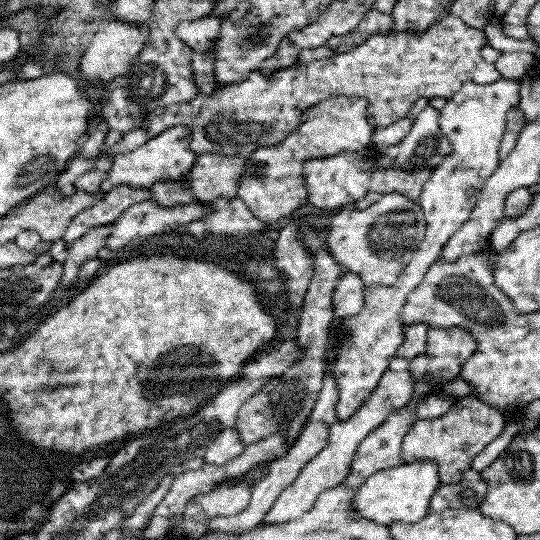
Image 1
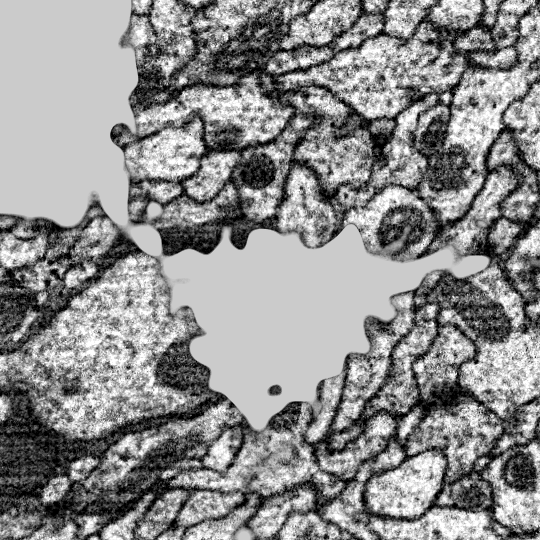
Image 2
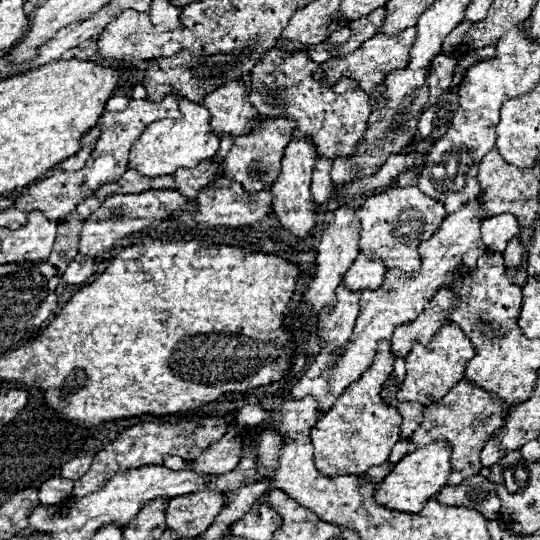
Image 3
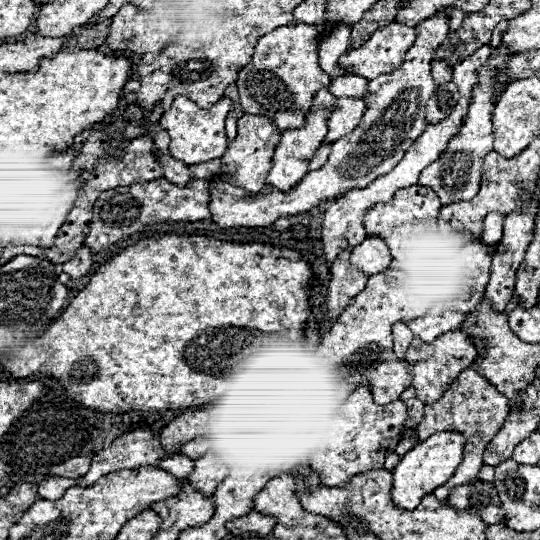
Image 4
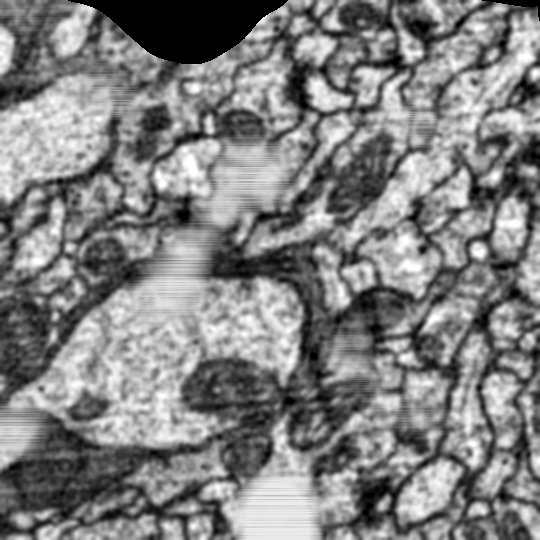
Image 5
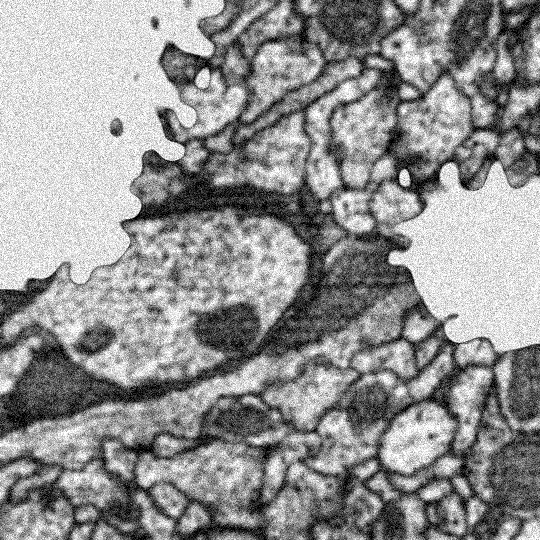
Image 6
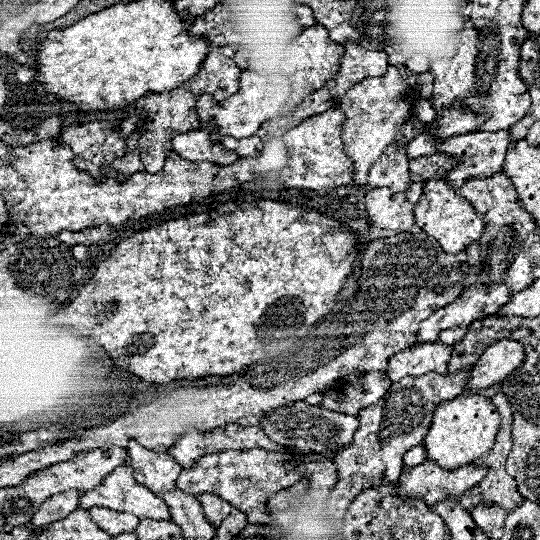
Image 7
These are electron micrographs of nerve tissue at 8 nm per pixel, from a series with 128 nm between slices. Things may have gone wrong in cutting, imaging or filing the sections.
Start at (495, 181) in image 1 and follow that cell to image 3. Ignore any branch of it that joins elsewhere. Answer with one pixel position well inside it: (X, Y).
(458, 245)

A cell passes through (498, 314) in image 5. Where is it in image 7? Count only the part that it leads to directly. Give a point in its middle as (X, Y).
(400, 421)

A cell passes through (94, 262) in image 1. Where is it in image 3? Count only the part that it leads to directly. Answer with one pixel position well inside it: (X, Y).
(82, 268)

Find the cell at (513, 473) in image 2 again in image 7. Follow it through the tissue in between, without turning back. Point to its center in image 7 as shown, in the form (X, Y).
(528, 530)

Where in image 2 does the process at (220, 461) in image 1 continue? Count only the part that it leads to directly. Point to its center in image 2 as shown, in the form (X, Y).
(224, 450)

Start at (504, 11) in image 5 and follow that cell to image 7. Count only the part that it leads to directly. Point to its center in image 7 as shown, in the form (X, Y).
(479, 66)

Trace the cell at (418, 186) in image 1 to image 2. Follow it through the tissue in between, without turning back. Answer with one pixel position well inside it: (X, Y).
(397, 162)

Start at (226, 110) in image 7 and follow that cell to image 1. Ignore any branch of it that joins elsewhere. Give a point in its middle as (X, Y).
(167, 156)

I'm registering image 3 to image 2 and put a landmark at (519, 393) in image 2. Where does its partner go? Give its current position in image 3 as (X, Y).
(519, 393)

